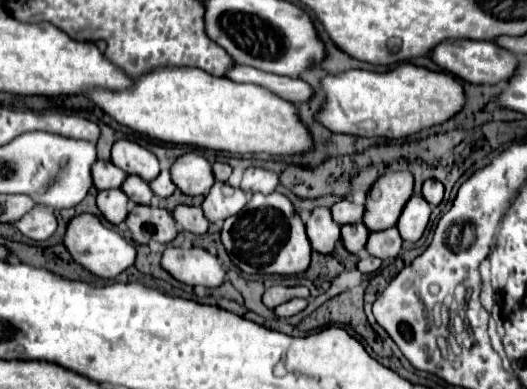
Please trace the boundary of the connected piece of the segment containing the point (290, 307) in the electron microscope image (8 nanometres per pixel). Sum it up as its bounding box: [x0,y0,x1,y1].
[274,298,308,318]

